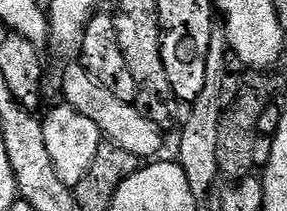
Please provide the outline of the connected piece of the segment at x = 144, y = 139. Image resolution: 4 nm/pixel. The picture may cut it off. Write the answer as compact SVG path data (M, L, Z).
M74 62L63 70L61 99L70 104L72 110L84 114L84 118L96 122L96 126L109 143L120 146L120 150L128 150L128 154L136 154L139 161L146 162L157 157L154 155L162 148L163 129L152 123L134 104L120 102L120 98L116 98L116 94L112 94L108 86L93 79L92 74L88 74L88 70L82 67L81 63Z

